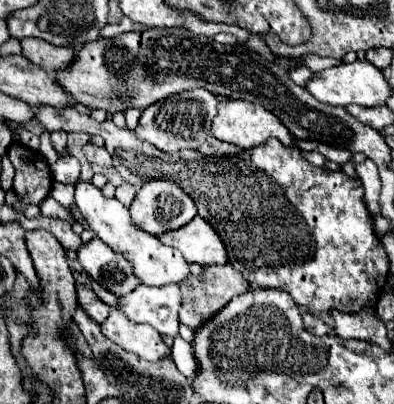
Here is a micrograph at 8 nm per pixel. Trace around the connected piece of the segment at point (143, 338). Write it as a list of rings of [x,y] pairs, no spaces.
[[[118,309],[110,311],[108,319],[102,323],[102,333],[116,345],[148,361],[160,361],[170,355],[170,347],[162,341],[162,335],[154,327],[128,321],[128,317],[124,317]]]

